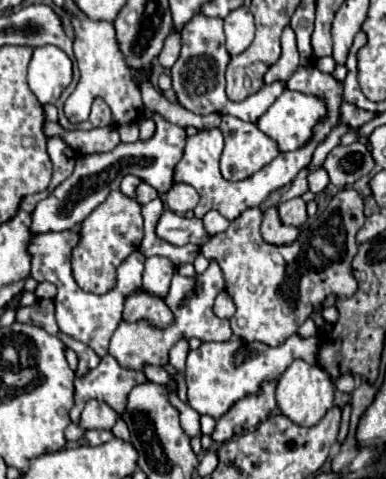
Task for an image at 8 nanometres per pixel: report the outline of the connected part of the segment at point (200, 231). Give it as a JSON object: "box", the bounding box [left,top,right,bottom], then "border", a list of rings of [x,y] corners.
{"box":[156,210,210,246],"border":[[[164,210],[162,218],[160,218],[160,222],[156,226],[156,234],[170,244],[204,246],[210,240],[210,234],[206,232],[200,218],[184,218],[184,216],[178,216],[176,212],[168,212],[168,210]]]}

